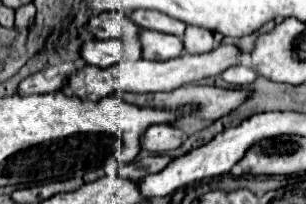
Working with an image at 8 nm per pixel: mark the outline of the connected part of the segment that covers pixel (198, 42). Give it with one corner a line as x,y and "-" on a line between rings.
189,26
183,36
183,44
185,44
187,54
203,54
215,48
215,38
213,38
213,32
207,28

